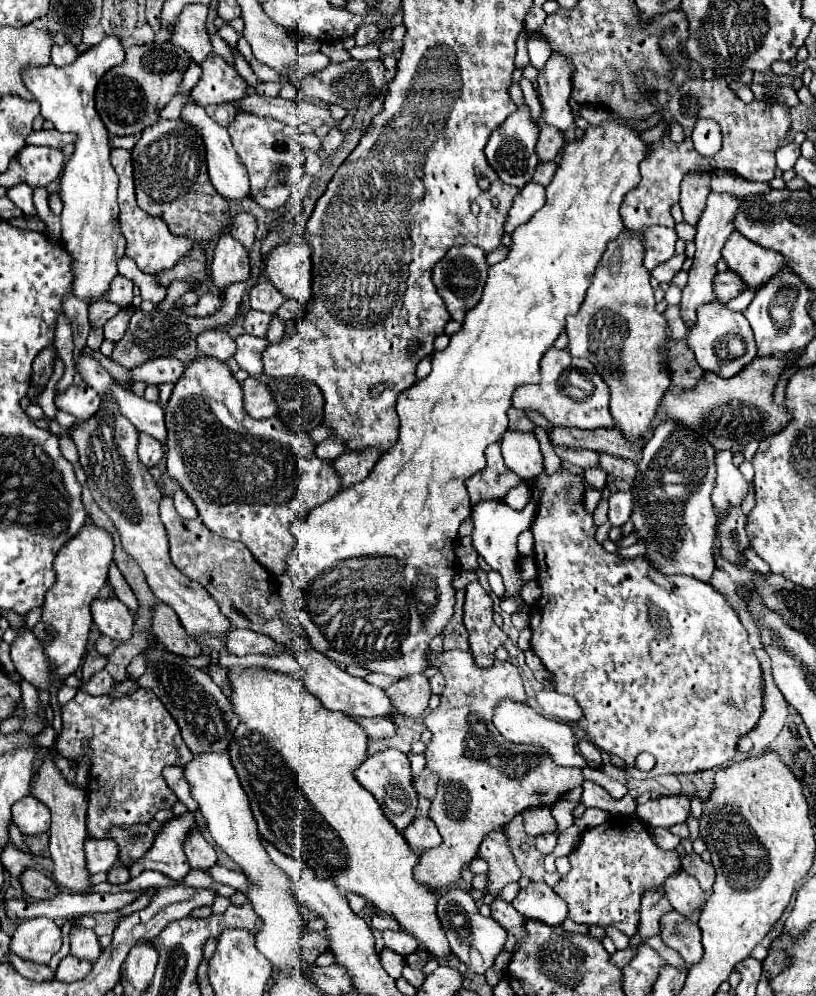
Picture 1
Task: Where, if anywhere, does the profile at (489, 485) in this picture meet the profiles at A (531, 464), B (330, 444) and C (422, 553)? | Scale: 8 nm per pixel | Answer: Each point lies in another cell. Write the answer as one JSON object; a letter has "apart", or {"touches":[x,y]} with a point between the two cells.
{"A":{"touches":[505,463]},"B":"apart","C":{"touches":[477,472]}}

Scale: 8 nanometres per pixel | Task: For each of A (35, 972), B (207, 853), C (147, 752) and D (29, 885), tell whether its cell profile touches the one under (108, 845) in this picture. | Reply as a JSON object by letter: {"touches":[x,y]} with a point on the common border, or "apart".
{"A":"apart","B":"apart","C":{"touches":[97,838]},"D":"apart"}

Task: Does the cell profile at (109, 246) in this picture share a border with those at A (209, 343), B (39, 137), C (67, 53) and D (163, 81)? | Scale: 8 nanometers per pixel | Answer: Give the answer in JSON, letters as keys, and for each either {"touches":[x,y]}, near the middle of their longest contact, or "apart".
{"A":"apart","B":{"touches":[69,132]},"C":{"touches":[66,64]},"D":{"touches":[95,93]}}

